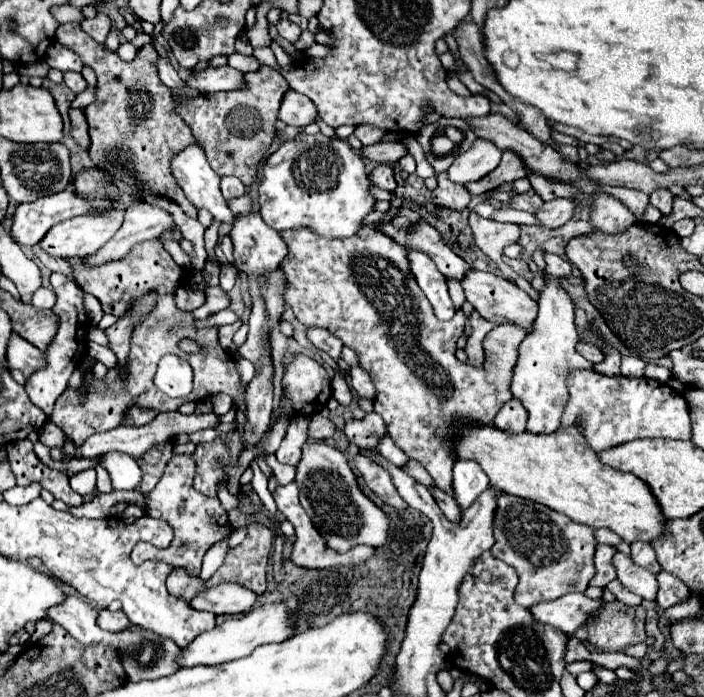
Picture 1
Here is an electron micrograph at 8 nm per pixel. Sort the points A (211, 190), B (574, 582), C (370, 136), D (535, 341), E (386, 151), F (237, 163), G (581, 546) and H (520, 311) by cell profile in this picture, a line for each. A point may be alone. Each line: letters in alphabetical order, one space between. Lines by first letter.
A
B G
C
D
E
F
H

